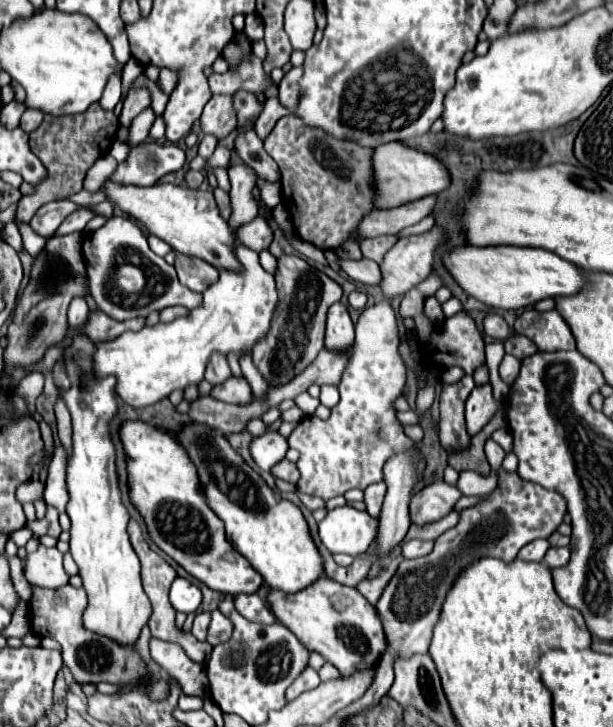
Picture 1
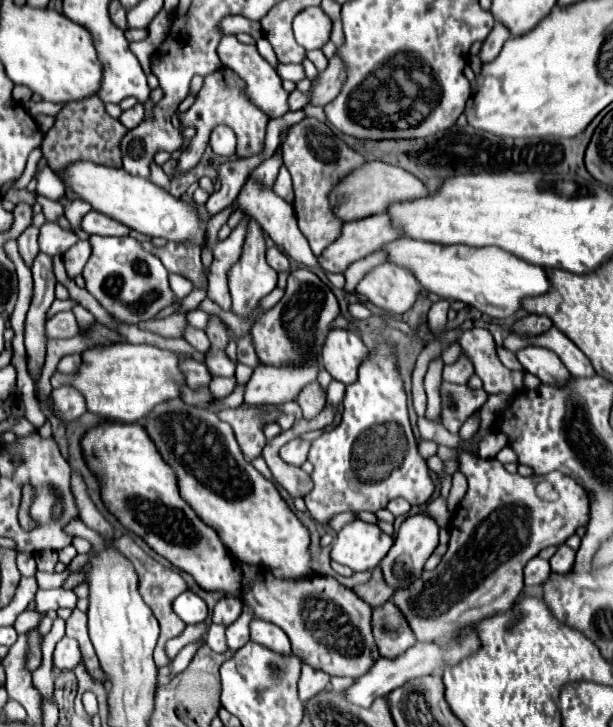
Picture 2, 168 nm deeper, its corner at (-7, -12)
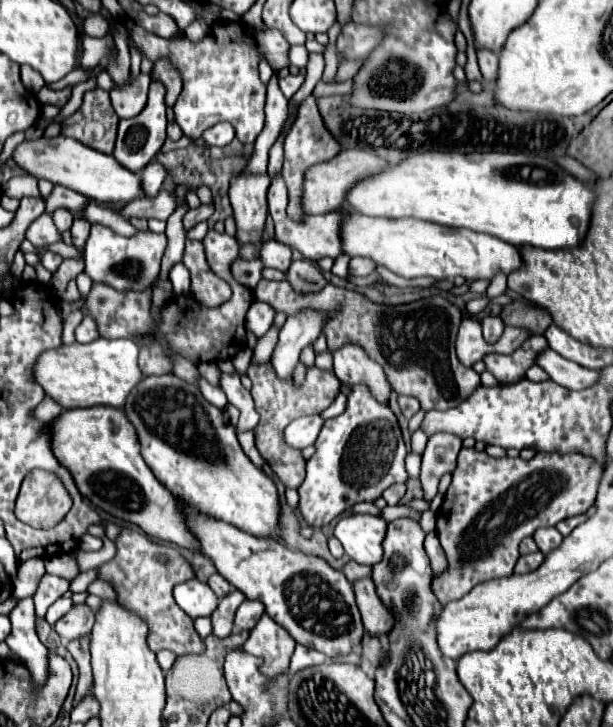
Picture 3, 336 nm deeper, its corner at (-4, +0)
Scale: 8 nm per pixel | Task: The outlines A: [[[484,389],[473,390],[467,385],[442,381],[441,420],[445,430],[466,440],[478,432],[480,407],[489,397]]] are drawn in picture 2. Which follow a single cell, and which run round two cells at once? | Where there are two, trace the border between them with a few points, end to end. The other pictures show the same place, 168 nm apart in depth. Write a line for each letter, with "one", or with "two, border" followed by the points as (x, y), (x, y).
A: two, border (479, 409), (476, 409), (459, 428), (459, 434)

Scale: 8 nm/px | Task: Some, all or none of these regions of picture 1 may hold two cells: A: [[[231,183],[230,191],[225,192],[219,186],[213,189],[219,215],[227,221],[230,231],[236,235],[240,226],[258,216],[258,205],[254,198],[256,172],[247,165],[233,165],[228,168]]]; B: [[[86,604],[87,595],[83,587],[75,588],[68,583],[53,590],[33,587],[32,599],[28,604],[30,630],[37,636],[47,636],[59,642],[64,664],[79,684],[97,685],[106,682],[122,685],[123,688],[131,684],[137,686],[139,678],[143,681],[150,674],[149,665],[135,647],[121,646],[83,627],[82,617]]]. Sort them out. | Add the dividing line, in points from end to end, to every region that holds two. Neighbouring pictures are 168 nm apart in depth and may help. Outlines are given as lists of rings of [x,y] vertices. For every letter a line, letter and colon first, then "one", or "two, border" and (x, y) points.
A: two, border (229, 192), (230, 215), (227, 220)
B: one

